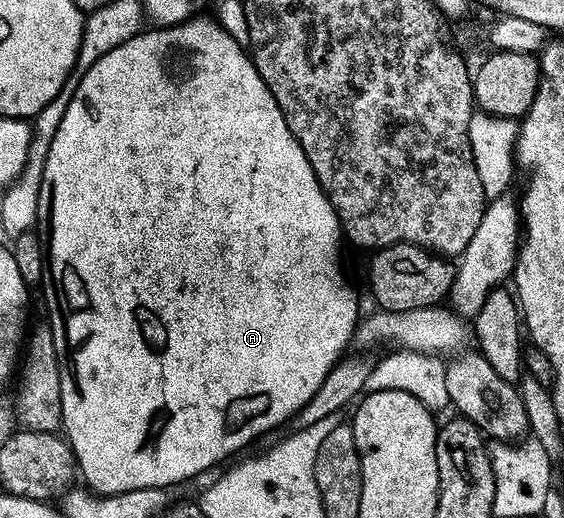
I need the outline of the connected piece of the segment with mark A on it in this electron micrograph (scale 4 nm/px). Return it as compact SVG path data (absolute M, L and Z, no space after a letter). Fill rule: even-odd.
M193 16L193 17L191 17L191 18L189 18L189 19L188 19L188 21L187 21L187 22L181 22L181 23L179 23L179 24L177 24L177 25L174 25L174 26L170 26L170 27L167 27L167 28L152 28L152 29L156 29L156 30L149 30L149 28L148 28L148 29L145 29L145 30L144 30L144 31L143 31L143 32L141 32L141 33L138 33L138 34L136 34L136 35L134 35L134 37L133 37L133 38L130 38L130 39L128 39L128 40L126 40L126 42L125 42L125 43L122 43L122 44L118 44L118 46L117 46L117 47L116 47L116 48L114 48L114 49L113 49L113 50L112 50L112 51L110 51L110 52L106 52L106 54L105 54L105 55L102 55L102 57L101 57L101 58L100 58L100 59L98 59L98 60L97 60L97 62L96 62L96 63L95 63L95 64L93 64L93 66L92 66L92 67L91 67L91 68L90 68L90 69L89 69L89 71L88 71L88 72L86 72L86 74L85 74L85 75L84 75L84 76L82 76L82 80L81 80L81 82L80 82L80 83L79 83L79 84L78 84L78 86L77 86L77 91L76 91L76 92L74 92L74 96L73 96L73 99L72 99L72 100L70 100L70 104L68 104L68 105L67 105L67 107L66 107L66 112L64 112L64 113L63 113L63 115L62 115L62 120L61 120L61 123L60 123L60 124L58 124L58 126L57 126L57 131L56 131L56 132L54 132L54 136L53 136L53 142L52 142L52 143L51 143L51 144L50 144L50 148L49 148L49 154L48 154L48 155L47 155L47 156L46 156L46 162L45 162L45 171L44 171L44 172L42 172L42 180L41 180L41 192L40 192L40 195L39 195L39 196L38 196L38 210L37 210L37 218L36 218L36 222L35 222L35 225L34 225L34 230L35 230L35 233L37 233L37 234L39 234L39 236L40 236L40 243L41 243L41 244L42 244L42 248L43 248L43 249L44 249L44 265L45 265L45 267L44 267L44 281L43 281L43 283L42 283L42 289L44 289L44 298L45 298L45 300L46 300L46 301L48 301L48 318L46 318L46 322L47 322L47 325L49 325L49 326L51 326L51 327L52 327L52 335L53 335L53 336L54 336L54 348L55 348L55 349L56 349L56 351L57 351L57 352L58 352L58 360L59 360L59 361L60 361L60 374L61 374L61 416L62 416L62 418L63 418L63 425L62 425L62 434L63 434L63 437L64 437L64 438L65 438L65 439L66 439L66 441L67 441L67 443L68 443L68 445L69 445L69 446L71 446L71 447L72 447L72 455L73 455L73 456L75 456L75 458L76 458L76 465L77 465L77 467L78 467L78 470L79 470L79 473L80 473L80 474L81 474L81 475L82 475L82 478L83 478L83 474L84 474L84 478L85 478L85 480L86 480L86 481L88 481L88 482L89 482L89 483L88 483L88 482L85 482L85 483L87 483L87 485L88 485L88 486L89 486L89 487L91 487L91 489L92 489L92 490L93 490L93 491L95 491L95 493L97 493L97 494L99 494L99 495L101 495L101 496L103 496L103 495L105 495L105 494L121 494L121 493L122 493L122 492L126 492L126 491L127 491L127 490L155 490L155 489L157 489L157 488L169 488L169 487L168 487L168 486L172 486L172 485L174 485L174 484L175 484L175 482L184 482L184 481L186 481L186 480L187 480L187 478L196 478L196 477L198 477L198 476L199 476L199 474L200 474L200 473L202 473L202 472L203 472L203 470L208 470L208 469L210 469L210 468L211 468L211 466L216 466L216 465L218 465L218 464L219 464L219 462L220 462L220 461L222 461L222 460L223 460L223 458L228 458L228 457L230 457L230 456L231 456L231 454L236 454L236 453L238 453L238 452L239 452L239 450L240 450L240 449L242 449L242 448L243 448L243 446L248 446L248 445L250 445L250 444L251 444L251 442L252 442L252 441L254 441L254 440L255 440L255 438L256 438L256 437L258 437L258 436L259 436L259 434L264 434L264 433L266 433L266 432L267 432L267 430L272 430L272 429L274 429L274 428L275 428L275 426L280 426L280 425L282 425L282 424L283 424L283 422L284 422L284 425L285 425L285 423L287 423L287 422L288 422L288 421L289 421L289 420L291 420L291 418L292 418L292 417L294 417L294 415L295 415L295 414L296 414L296 413L297 413L297 412L299 412L299 410L300 410L300 409L301 409L301 408L303 408L303 406L304 406L304 405L305 405L305 404L307 404L307 402L309 402L309 400L311 400L311 399L312 399L312 398L313 398L313 396L314 396L314 395L315 395L315 394L316 394L316 393L317 393L317 392L318 392L318 388L319 388L319 387L320 387L320 385L321 385L321 384L322 384L322 383L324 383L324 381L325 381L325 380L326 380L326 376L327 376L327 375L328 375L328 374L329 374L329 372L330 372L330 371L332 371L332 370L333 370L333 369L334 369L334 367L336 367L336 363L337 363L337 362L339 362L339 361L341 361L341 359L343 359L343 358L344 358L344 357L345 357L345 354L346 354L346 351L344 351L344 349L346 349L346 348L347 348L347 346L348 346L348 342L349 342L349 346L350 346L350 343L351 343L351 342L352 342L352 341L353 341L353 338L354 338L354 335L355 335L355 333L356 333L356 328L357 328L357 325L358 325L358 317L357 317L357 318L356 318L356 294L355 294L355 292L354 292L354 291L352 291L352 286L351 286L351 284L350 284L350 283L348 283L348 278L347 278L347 276L346 276L346 275L344 275L344 266L343 266L343 264L342 264L342 263L340 263L340 242L341 242L341 243L342 243L342 231L341 231L341 229L340 229L340 215L339 215L339 214L337 214L337 212L336 212L336 210L335 210L335 209L334 209L334 207L333 207L333 206L332 206L332 205L331 205L331 204L330 204L330 200L329 200L329 199L328 199L328 197L326 197L326 196L325 196L325 195L324 195L324 193L323 193L323 192L322 192L322 188L321 188L321 187L320 187L320 185L319 185L319 184L318 184L318 176L314 176L314 168L310 168L310 160L306 160L306 152L302 152L302 148L301 148L301 147L300 147L300 145L299 145L299 144L298 144L298 140L297 140L297 139L296 139L296 138L295 138L295 136L294 136L294 135L293 135L293 134L292 134L292 133L291 133L291 132L290 132L290 128L289 128L289 127L288 127L288 125L287 125L287 124L286 124L286 120L285 120L285 119L284 119L284 117L283 117L283 116L282 116L282 108L278 108L278 104L277 104L277 103L276 103L276 101L275 101L275 100L274 100L274 96L273 96L273 95L272 95L272 93L271 93L271 92L270 92L270 88L269 88L269 87L268 87L268 86L267 86L267 85L266 85L266 83L264 83L264 81L263 81L263 80L262 80L262 76L261 76L261 75L260 75L260 73L259 73L259 72L258 72L258 71L257 71L257 70L256 70L256 66L255 66L255 65L254 65L254 64L253 64L253 63L252 63L252 60L251 60L251 57L250 57L250 54L249 54L249 51L248 51L248 50L247 50L247 49L245 49L245 47L244 47L244 46L243 46L243 45L241 45L241 43L239 43L239 42L236 42L236 41L235 41L235 40L234 40L234 36L230 36L230 32L226 32L226 31L225 31L225 30L224 30L224 29L223 29L223 27L221 27L221 26L220 26L220 24L219 24L219 21L217 21L217 19L216 19L216 18L215 18L215 17L212 17L212 16L209 16L209 18L200 18L200 17L204 17L204 16Z

